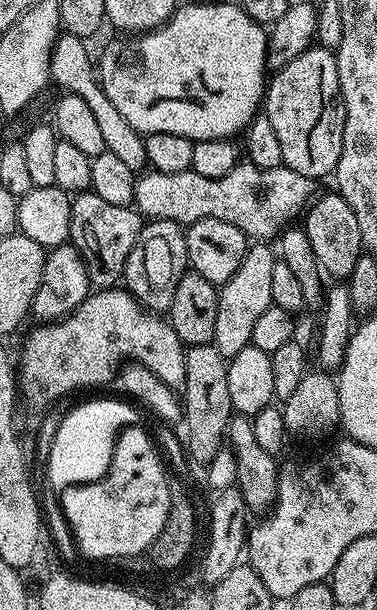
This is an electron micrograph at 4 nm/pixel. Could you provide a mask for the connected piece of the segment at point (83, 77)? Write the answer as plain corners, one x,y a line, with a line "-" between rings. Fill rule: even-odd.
60,33
55,42
55,49
51,51
51,82
59,85
60,91
81,96
81,100
85,100
85,104
89,104
93,117
97,119
97,128
105,140
106,150
113,152
113,156
122,160
130,170
142,171
147,166
143,138
129,124
129,120
125,120
125,116
121,116
121,112
117,112
117,108
113,108
113,100
109,100
109,96
105,96
97,77
96,67
93,65
93,54
91,58
87,46
88,43
76,34

